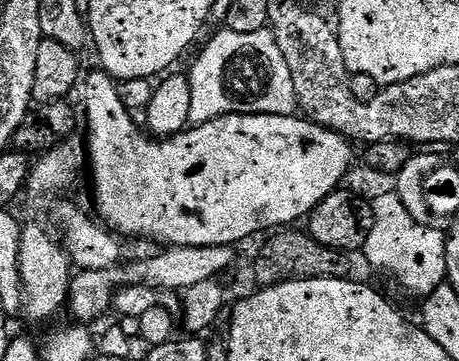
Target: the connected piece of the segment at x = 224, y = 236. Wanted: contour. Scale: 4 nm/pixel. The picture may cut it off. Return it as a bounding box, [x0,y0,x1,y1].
[85,72,352,247]

